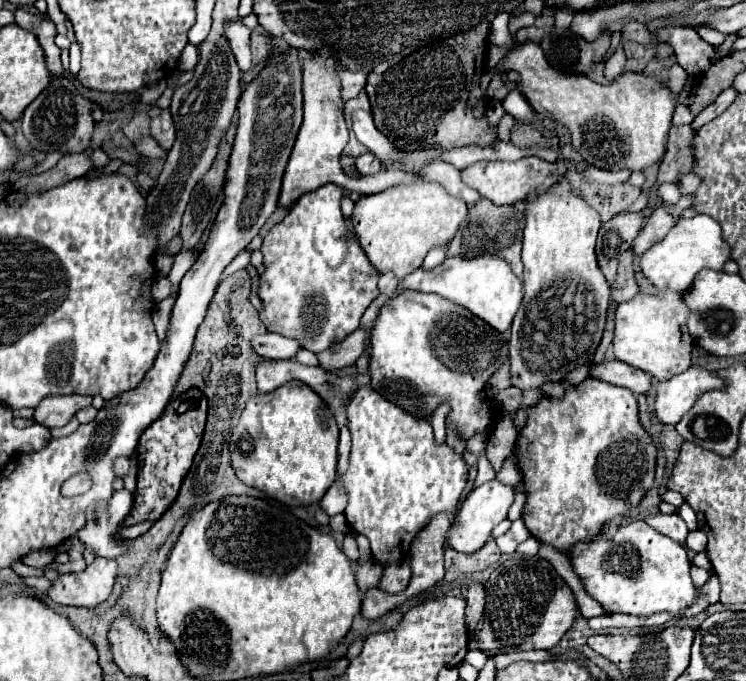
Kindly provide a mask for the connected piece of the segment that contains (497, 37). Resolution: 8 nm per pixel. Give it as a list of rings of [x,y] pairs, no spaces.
[[[500,12],[491,21],[491,43],[495,45],[505,45],[507,51],[511,49],[509,45],[509,29],[507,29],[507,23],[509,23],[509,14],[506,12]]]

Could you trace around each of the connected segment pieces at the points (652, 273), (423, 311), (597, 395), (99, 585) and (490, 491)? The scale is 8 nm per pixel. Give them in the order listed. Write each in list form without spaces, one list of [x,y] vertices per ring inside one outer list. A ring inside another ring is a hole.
[[[695,215],[689,219],[679,219],[663,241],[655,243],[641,255],[639,265],[643,275],[657,289],[663,291],[667,287],[669,291],[685,291],[693,283],[693,275],[697,275],[699,269],[721,271],[727,259],[729,245],[725,245],[721,237],[721,225],[717,225],[717,221],[707,215]]]
[[[403,289],[401,293],[397,293],[397,297],[383,303],[371,331],[371,387],[395,405],[421,417],[429,417],[441,401],[451,403],[453,411],[449,415],[449,421],[455,421],[465,439],[479,431],[491,431],[497,421],[495,405],[485,399],[485,385],[491,373],[505,359],[507,341],[499,331],[495,331],[483,319],[475,317],[469,309],[433,293]]]
[[[587,377],[579,385],[567,387],[561,399],[543,397],[527,409],[527,423],[517,435],[515,457],[527,493],[523,521],[529,533],[539,541],[569,553],[573,543],[589,541],[607,521],[613,521],[639,505],[641,497],[653,485],[657,449],[639,423],[635,395],[625,387]]]
[[[95,557],[91,565],[85,567],[81,573],[65,573],[51,581],[47,595],[61,605],[75,605],[75,607],[97,607],[103,603],[115,583],[117,577],[117,563],[115,559]]]
[[[493,479],[493,481],[485,483],[485,485],[481,485],[479,489],[471,491],[469,497],[463,501],[459,513],[455,515],[451,527],[449,527],[447,535],[445,535],[447,547],[453,547],[459,553],[475,553],[475,551],[479,551],[485,545],[485,541],[489,539],[493,527],[507,517],[507,509],[511,507],[513,497],[515,497],[513,487],[503,485],[497,479]]]

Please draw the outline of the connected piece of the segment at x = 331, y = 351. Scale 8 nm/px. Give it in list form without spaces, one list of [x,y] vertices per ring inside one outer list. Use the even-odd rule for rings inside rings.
[[[357,329],[345,341],[331,345],[329,349],[325,349],[323,353],[317,355],[319,357],[319,367],[325,369],[325,371],[333,371],[333,369],[343,369],[347,365],[353,365],[365,349],[363,339],[365,339],[365,331]]]

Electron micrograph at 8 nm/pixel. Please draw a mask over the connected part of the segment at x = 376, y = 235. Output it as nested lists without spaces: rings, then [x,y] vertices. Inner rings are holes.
[[[415,181],[409,185],[395,185],[375,195],[361,195],[355,203],[351,223],[359,245],[371,265],[379,271],[391,271],[397,279],[405,279],[421,267],[429,249],[445,245],[457,233],[457,225],[465,219],[469,207],[451,197],[441,185]]]

